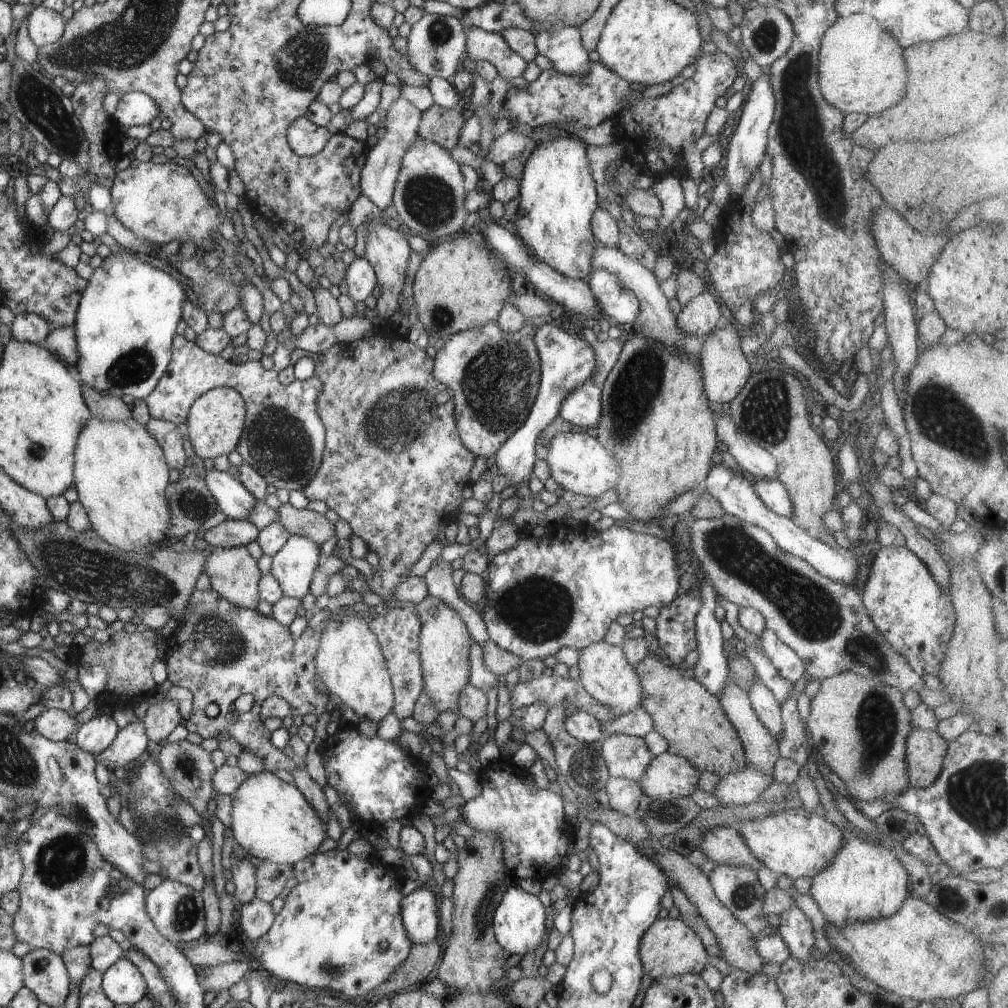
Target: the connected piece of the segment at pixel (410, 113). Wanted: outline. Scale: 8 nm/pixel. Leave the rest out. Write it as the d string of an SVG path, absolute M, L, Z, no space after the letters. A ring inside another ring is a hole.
M398 97L383 113L385 118L384 136L378 139L368 153L367 161L361 170L360 184L364 196L375 204L380 212L388 212L393 204L393 194L400 169L402 168L402 159L405 152L412 146L417 138L417 130L420 124L422 112L413 104L410 104L404 97Z

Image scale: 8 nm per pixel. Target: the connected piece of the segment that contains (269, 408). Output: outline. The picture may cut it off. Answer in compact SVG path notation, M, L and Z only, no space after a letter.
M184 335L174 336L171 347L170 366L154 392L144 399L151 418L182 424L187 419L191 404L200 395L218 387L236 389L244 399L246 416L244 432L235 451L267 484L288 491L304 490L318 472L325 451L326 429L317 411L321 379L314 374L308 379L296 379L284 385L274 368L266 370L260 361L250 359L245 364L235 364L221 355L204 352Z

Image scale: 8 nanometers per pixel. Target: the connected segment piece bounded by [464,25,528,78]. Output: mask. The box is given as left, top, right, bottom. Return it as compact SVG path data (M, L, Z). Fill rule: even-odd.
M472 25L471 27L465 27L465 35L464 66L473 66L478 60L488 61L496 67L501 78L521 76L524 70L526 70L528 63L519 54L516 54L516 51L513 51L511 46L508 46L508 43L502 38L500 33L489 33Z

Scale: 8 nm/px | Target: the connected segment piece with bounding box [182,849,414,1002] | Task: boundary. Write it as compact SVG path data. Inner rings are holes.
M332 849L325 853L314 853L307 856L305 859L298 861L293 866L294 877L298 881L298 884L291 890L290 894L288 894L285 899L285 905L282 908L281 913L275 915L270 930L268 930L264 936L257 939L257 944L255 946L250 943L248 948L239 945L223 947L206 941L206 943L202 945L185 949L182 953L186 955L188 961L194 966L211 967L217 966L220 963L240 963L246 961L248 964L252 964L252 966L255 967L255 963L257 962L260 966L258 968L259 971L282 981L295 982L302 986L308 986L308 988L314 988L317 990L328 989L334 992L336 997L341 996L342 999L349 1000L350 1002L356 998L363 998L364 995L377 989L378 985L384 984L387 981L387 978L391 977L392 973L395 973L398 966L403 965L403 962L409 957L412 946L414 946L413 942L408 938L403 922L401 921L401 900L404 898L401 894L401 888L404 879L400 877L400 873L397 871L396 867L396 861L389 865L381 858L377 858L374 855L366 859L356 858L356 856L349 854L346 849L340 852L335 852L335 850Z

